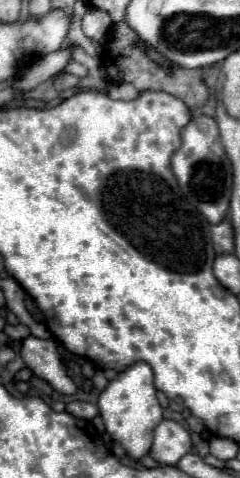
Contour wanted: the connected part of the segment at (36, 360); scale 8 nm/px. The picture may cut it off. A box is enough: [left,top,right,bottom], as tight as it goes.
[21,337,79,395]

